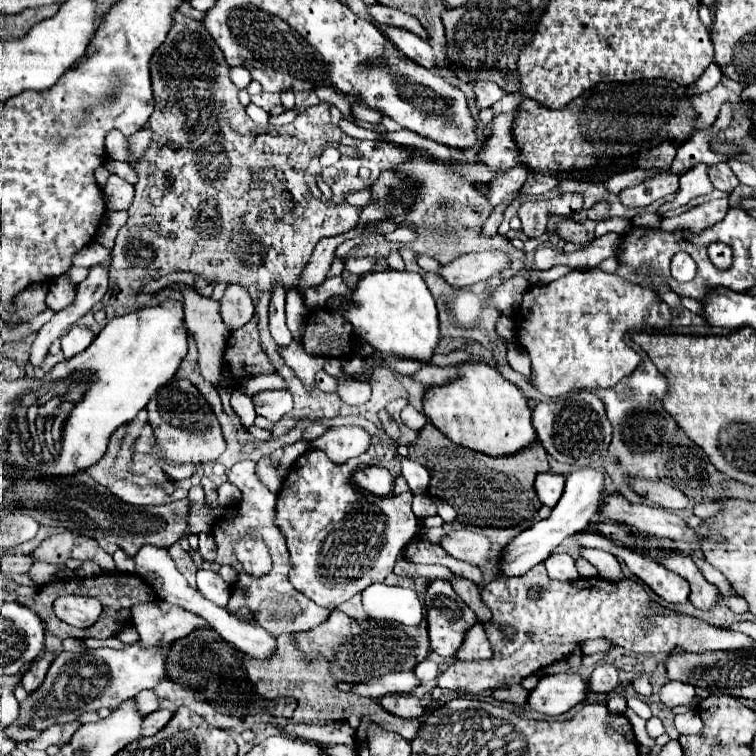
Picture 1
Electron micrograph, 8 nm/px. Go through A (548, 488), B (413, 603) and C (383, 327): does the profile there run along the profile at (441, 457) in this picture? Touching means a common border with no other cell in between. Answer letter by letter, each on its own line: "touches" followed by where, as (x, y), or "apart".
A: touches (534, 487)
B: apart
C: apart

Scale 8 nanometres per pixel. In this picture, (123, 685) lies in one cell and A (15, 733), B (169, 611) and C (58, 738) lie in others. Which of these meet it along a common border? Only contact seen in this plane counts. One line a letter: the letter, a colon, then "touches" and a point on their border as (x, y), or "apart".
A: touches (27, 728)
B: touches (152, 647)
C: touches (59, 723)

